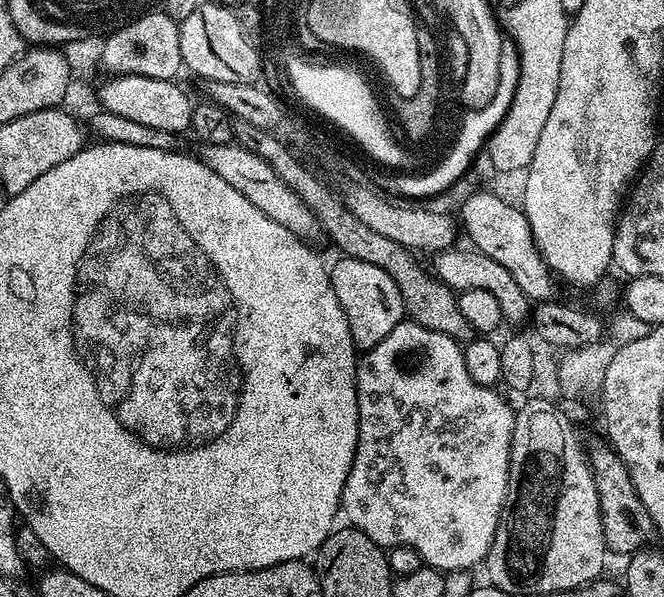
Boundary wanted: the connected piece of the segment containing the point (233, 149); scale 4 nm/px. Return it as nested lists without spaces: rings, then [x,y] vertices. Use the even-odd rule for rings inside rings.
[[[207,144],[201,147],[198,154],[204,164],[210,166],[220,178],[225,179],[244,197],[250,199],[258,210],[274,219],[279,225],[303,240],[311,239],[312,232],[316,232],[318,225],[316,219],[310,214],[309,208],[280,178],[273,172],[273,168],[259,158],[253,151],[246,150],[237,144]]]

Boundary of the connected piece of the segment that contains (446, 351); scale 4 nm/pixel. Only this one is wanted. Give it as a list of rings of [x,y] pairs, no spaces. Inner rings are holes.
[[[409,319],[394,326],[394,330],[390,330],[390,334],[386,334],[386,338],[378,342],[378,346],[367,349],[359,357],[356,365],[358,446],[350,474],[346,474],[346,486],[340,499],[343,515],[348,515],[347,523],[359,531],[364,531],[383,550],[391,550],[398,546],[413,548],[427,567],[437,568],[445,574],[472,570],[475,564],[483,565],[494,542],[494,534],[498,530],[498,522],[504,509],[510,470],[510,442],[516,421],[514,408],[511,408],[496,391],[495,387],[487,388],[470,378],[461,341],[446,334],[438,334],[438,330],[426,330],[426,326],[418,326]]]

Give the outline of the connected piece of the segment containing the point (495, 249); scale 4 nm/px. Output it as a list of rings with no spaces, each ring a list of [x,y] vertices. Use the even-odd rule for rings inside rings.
[[[479,190],[462,200],[460,205],[459,223],[462,232],[469,236],[471,247],[476,251],[486,254],[486,258],[494,258],[494,262],[506,266],[514,277],[514,282],[522,286],[522,290],[528,296],[529,301],[553,299],[552,283],[554,277],[548,269],[548,264],[542,258],[538,246],[532,237],[530,222],[524,217],[523,207],[511,204],[500,196],[488,192],[492,190]]]

